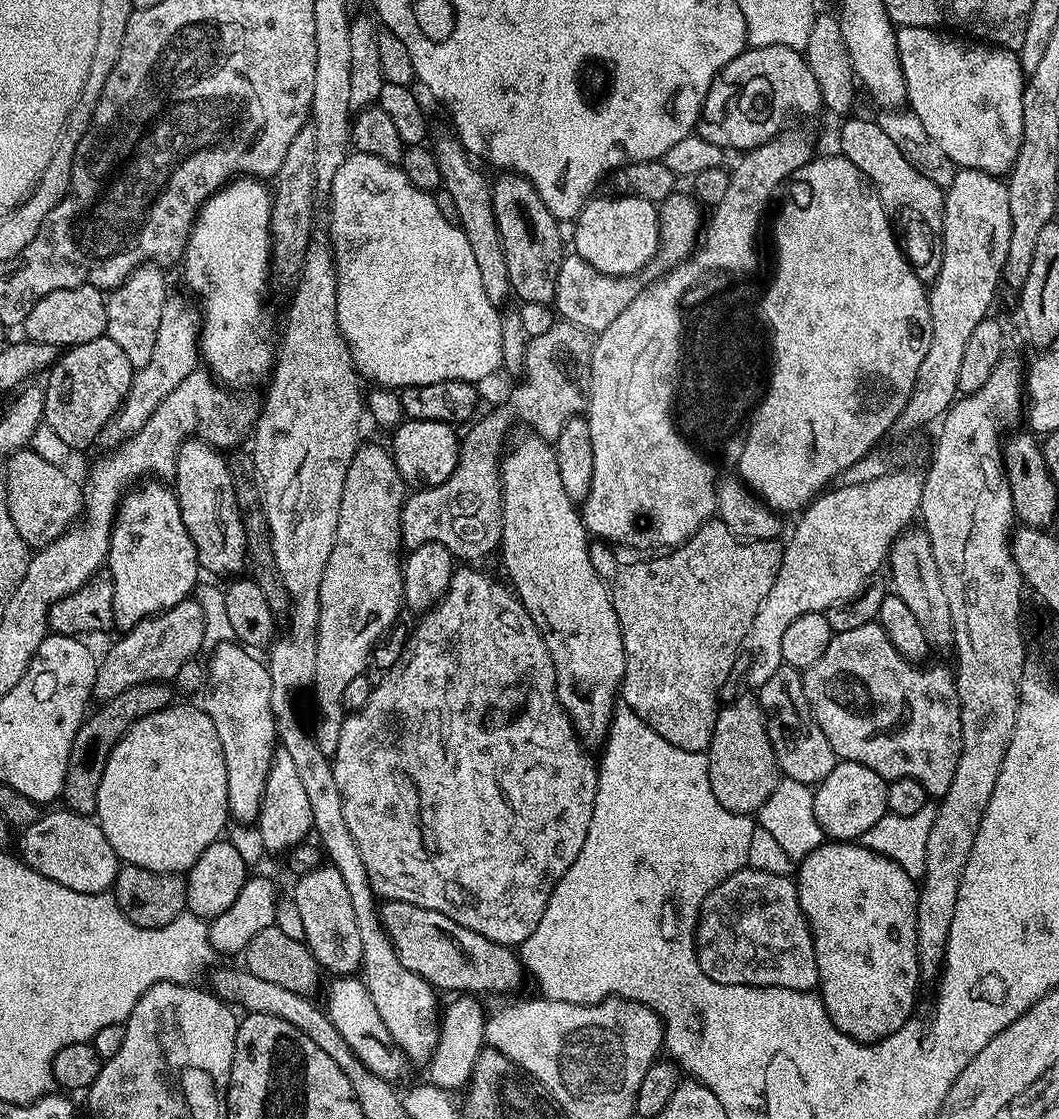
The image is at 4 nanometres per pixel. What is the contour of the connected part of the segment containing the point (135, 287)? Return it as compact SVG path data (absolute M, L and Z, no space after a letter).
M155 263L142 264L106 296L106 334L126 353L126 358L130 358L133 369L146 366L154 355L154 341L158 339L158 325L162 323L162 306L166 306L170 295L164 271Z

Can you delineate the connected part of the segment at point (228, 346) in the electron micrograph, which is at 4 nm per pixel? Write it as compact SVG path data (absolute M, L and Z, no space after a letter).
M240 176L227 181L224 187L204 201L204 205L196 213L196 222L182 253L184 280L189 288L187 291L198 301L201 314L200 355L213 377L224 386L244 382L252 384L260 379L263 381L274 367L274 336L272 340L268 333L263 296L268 288L272 258L270 220L273 193L269 185L267 188L264 184L267 183L263 179L251 176Z

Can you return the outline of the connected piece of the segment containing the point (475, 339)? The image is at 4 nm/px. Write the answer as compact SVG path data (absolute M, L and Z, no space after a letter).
M353 151L346 158L346 162L342 162L338 174L334 174L332 191L327 200L326 231L336 258L336 321L340 324L340 332L348 343L348 349L352 351L352 361L356 363L356 370L365 381L373 380L373 385L399 390L447 380L477 382L485 378L486 374L494 374L502 368L501 309L490 302L486 290L482 287L478 262L470 251L470 242L466 242L466 234L460 227L451 225L442 218L441 211L435 205L433 193L424 192L418 186L414 186L414 182L406 178L399 166L388 164L382 158L374 158L365 152Z

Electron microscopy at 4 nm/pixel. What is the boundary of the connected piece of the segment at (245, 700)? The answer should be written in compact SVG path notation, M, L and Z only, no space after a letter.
M220 642L213 648L212 661L206 664L206 711L218 730L226 758L228 811L233 821L252 822L259 817L266 774L278 751L268 665L239 642Z

